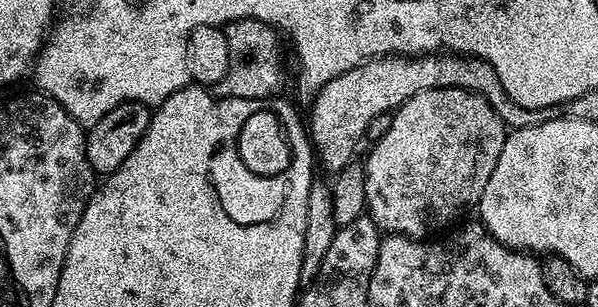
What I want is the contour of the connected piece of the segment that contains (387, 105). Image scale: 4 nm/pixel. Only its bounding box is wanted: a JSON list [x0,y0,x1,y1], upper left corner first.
[308,55,556,175]

